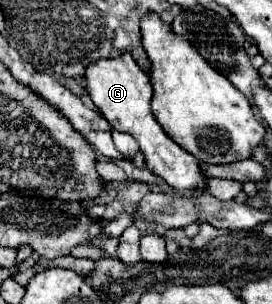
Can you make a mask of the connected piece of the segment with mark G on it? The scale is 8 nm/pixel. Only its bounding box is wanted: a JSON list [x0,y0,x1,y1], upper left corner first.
[85,52,209,198]

